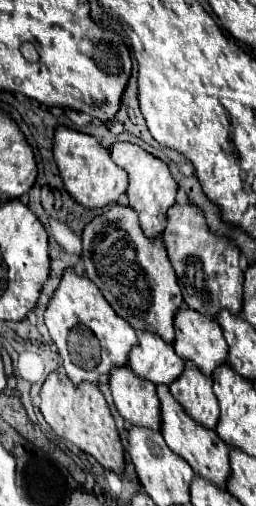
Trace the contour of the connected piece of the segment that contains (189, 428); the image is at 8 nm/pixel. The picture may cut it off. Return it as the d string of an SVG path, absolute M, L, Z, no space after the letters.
M168 385L158 387L158 397L162 403L162 427L160 427L160 431L162 431L168 447L174 453L178 453L180 457L184 457L192 465L194 473L224 487L226 477L230 473L228 447L224 445L224 441L220 441L220 437L214 433L214 429L204 429L204 425L196 425L196 421L192 421L192 417L188 417L188 413L184 413L184 409L180 409L180 405L176 405L176 399L172 399L172 393L168 393Z

